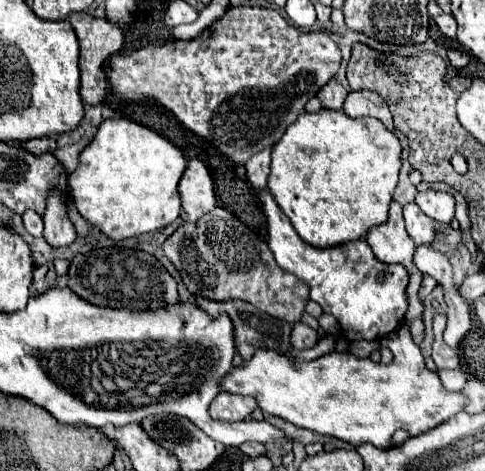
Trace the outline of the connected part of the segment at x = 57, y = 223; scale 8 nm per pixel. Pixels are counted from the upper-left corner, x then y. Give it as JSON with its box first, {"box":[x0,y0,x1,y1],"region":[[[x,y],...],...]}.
{"box":[44,191,76,247],"region":[[[54,191],[48,197],[48,207],[44,213],[44,239],[52,247],[66,247],[76,239],[76,229],[68,219],[66,203],[62,193]]]}

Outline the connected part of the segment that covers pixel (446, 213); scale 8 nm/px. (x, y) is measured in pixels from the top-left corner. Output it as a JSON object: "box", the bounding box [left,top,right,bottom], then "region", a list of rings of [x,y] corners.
{"box":[414,191,454,223],"region":[[[424,191],[414,197],[414,203],[432,219],[450,223],[454,219],[454,197],[446,191]]]}

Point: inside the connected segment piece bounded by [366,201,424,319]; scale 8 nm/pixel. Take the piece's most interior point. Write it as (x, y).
(390, 242)

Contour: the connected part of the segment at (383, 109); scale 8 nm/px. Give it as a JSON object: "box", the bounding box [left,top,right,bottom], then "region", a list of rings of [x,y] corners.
{"box":[344,89,394,129],"region":[[[370,89],[350,91],[344,101],[344,113],[350,117],[374,117],[382,121],[388,129],[394,129],[392,115],[390,115],[386,101]]]}

